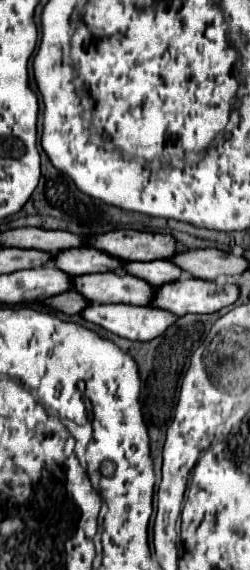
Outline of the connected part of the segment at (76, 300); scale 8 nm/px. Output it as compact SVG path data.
M71 290L71 292L63 292L63 294L59 294L59 296L47 298L47 300L43 300L43 304L45 304L47 308L53 308L53 310L63 312L63 314L67 314L67 316L73 316L73 314L79 314L89 302L87 302L81 294L77 294L75 290Z

